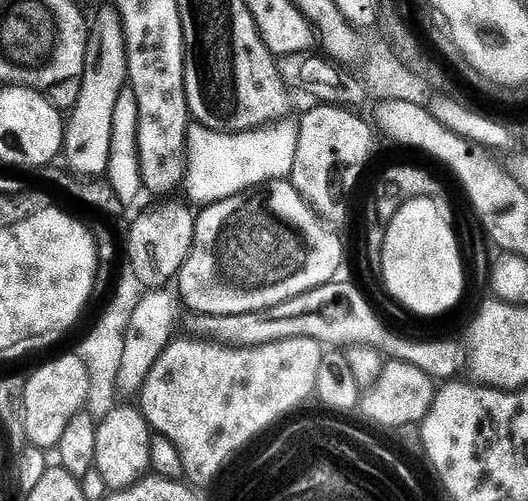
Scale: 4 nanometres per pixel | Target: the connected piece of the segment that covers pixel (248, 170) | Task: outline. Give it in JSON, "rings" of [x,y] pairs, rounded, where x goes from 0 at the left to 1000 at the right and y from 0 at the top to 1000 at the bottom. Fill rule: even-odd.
{"rings":[[[369,248],[356,267],[356,323],[348,363],[348,385],[362,393],[358,399],[369,411],[388,413],[434,393],[472,387],[506,365],[547,355],[553,325],[561,317],[564,261],[553,250],[532,250],[464,265],[413,265]]]}

